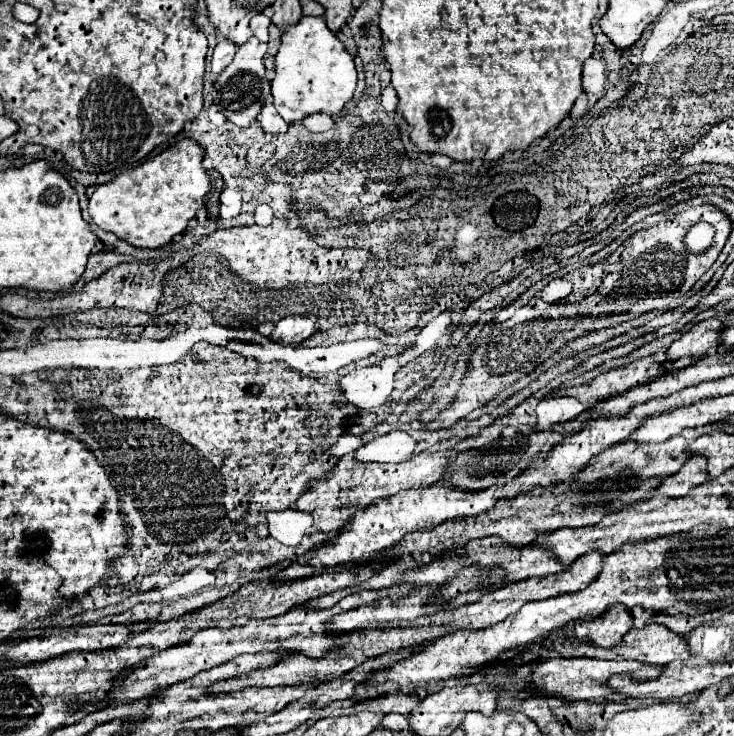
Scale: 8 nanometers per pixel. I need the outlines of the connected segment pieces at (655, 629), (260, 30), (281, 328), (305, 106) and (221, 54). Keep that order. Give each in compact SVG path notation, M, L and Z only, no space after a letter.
M656 623L646 625L642 629L630 629L616 647L608 649L608 659L634 659L652 665L668 665L678 659L684 661L690 655L692 651L688 651L684 635L678 635L668 627Z
M264 13L256 15L256 17L250 21L250 29L252 29L254 37L258 37L260 41L268 41L268 27L270 27L270 19L268 19Z
M290 315L276 323L272 331L272 341L276 343L302 343L316 333L318 319L314 315Z
M302 17L298 25L282 33L282 45L276 53L276 77L272 79L274 107L286 123L302 121L314 113L338 115L352 101L358 73L350 53L328 29L324 17Z
M218 39L218 45L216 45L214 53L212 53L212 67L210 67L212 73L220 75L220 71L224 71L224 67L228 67L228 63L232 61L234 53L236 53L234 43L230 43L226 39Z

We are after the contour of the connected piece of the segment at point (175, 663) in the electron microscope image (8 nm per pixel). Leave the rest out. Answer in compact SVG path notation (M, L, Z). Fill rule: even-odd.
M408 583L402 585L394 585L388 589L380 589L380 591L360 591L354 595L344 597L340 603L336 603L330 609L314 609L308 603L294 607L292 611L288 611L288 615L278 615L272 619L248 619L246 625L236 625L236 627L228 627L228 629L200 629L190 643L182 643L176 647L170 647L166 651L160 651L156 657L152 657L148 663L138 665L130 675L116 679L114 687L112 687L112 703L128 703L140 697L148 697L152 695L156 689L164 689L168 685L174 685L178 681L190 679L196 673L228 663L234 657L242 655L242 653L262 653L262 651L298 651L304 653L308 657L326 657L330 651L336 651L336 643L346 635L324 635L324 623L328 623L328 619L334 619L338 613L342 611L350 611L352 607L360 607L360 605L372 605L378 603L380 599L388 597L392 599L392 603L400 601L402 597L408 595L408 591L412 591L412 587L408 587ZM116 687L120 687L120 691L116 691Z

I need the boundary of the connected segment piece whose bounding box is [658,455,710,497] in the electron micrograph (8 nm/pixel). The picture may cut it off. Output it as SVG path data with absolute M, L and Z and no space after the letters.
M692 455L678 473L666 477L664 483L660 483L658 491L668 497L684 497L696 485L708 481L710 475L706 465L708 465L708 459L704 459L702 455Z

